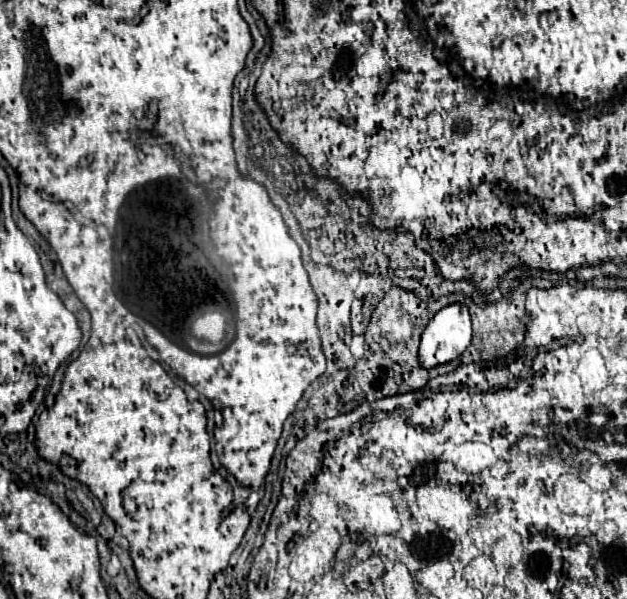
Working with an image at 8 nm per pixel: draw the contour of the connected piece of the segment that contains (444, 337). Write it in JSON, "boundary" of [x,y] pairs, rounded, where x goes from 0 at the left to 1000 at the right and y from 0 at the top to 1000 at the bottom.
{"boundary":[[[716,506],[681,539],[671,576],[668,603],[675,613],[694,613],[729,599],[751,573],[751,526],[742,506]]]}

